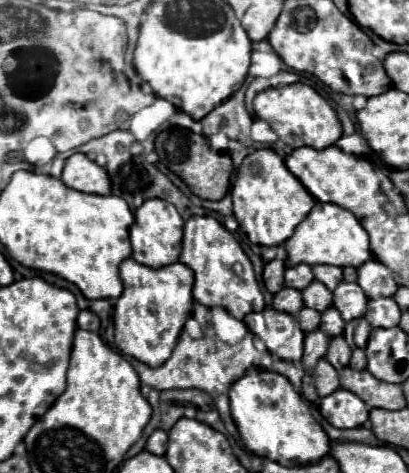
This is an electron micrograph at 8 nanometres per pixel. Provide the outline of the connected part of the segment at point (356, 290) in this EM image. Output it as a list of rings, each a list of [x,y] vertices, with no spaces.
[[[341,281],[339,287],[333,291],[333,307],[341,313],[345,321],[351,321],[365,315],[367,297],[357,283]]]

